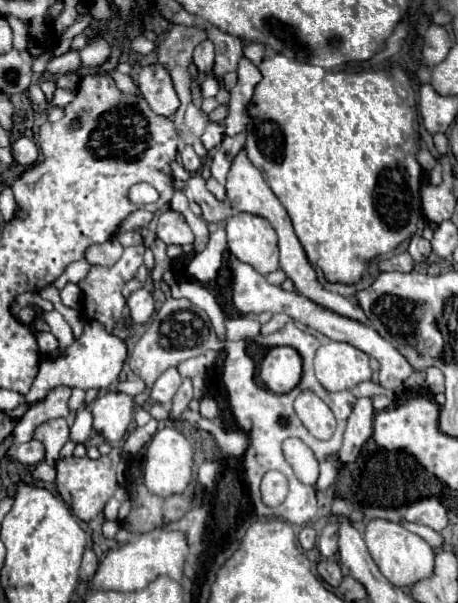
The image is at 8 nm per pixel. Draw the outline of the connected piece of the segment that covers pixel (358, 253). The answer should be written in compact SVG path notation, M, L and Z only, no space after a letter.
M279 53L271 59L263 59L259 65L263 73L263 81L255 87L253 95L253 107L249 109L249 117L255 119L247 125L247 143L245 149L249 153L249 161L261 169L267 185L277 195L277 199L287 209L295 235L299 243L303 245L303 251L311 265L317 265L323 271L323 277L329 283L343 283L343 285L355 285L361 281L363 273L367 271L367 265L371 259L375 259L381 253L389 253L399 247L399 243L413 237L417 231L417 223L421 219L421 199L419 199L419 181L421 181L421 167L415 159L419 151L419 117L417 117L417 105L415 105L415 91L409 83L409 77L403 71L403 79L395 81L391 73L385 71L371 71L371 73L331 73L323 67L315 67L309 63L299 63L295 59L287 59Z

